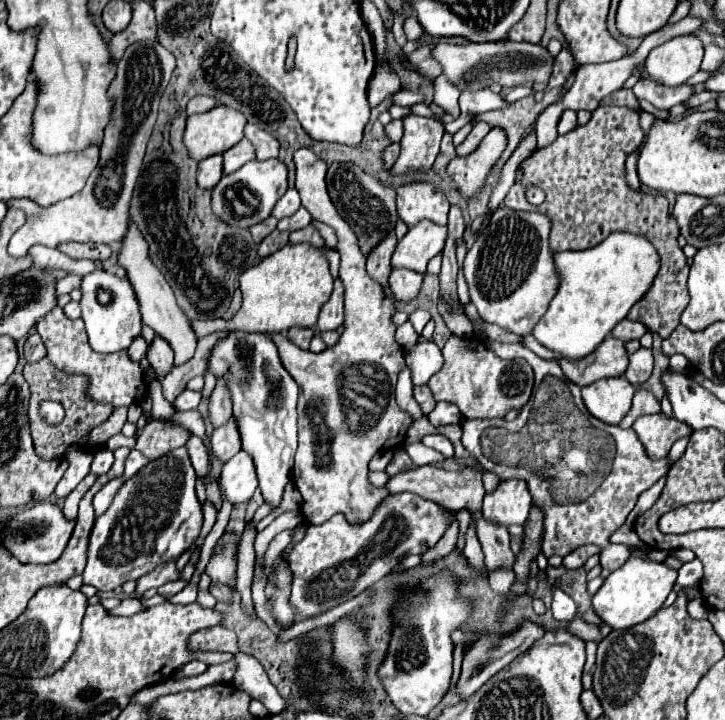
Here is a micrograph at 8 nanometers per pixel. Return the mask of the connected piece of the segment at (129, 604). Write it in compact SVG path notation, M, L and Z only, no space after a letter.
M123 598L121 604L111 610L111 614L113 616L133 616L133 614L137 614L141 610L143 610L143 606L141 606L139 600L135 600L135 598Z

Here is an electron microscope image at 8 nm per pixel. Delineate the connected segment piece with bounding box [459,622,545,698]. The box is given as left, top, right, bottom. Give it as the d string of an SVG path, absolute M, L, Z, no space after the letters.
M523 622L523 626L511 634L511 636L505 636L505 638L481 638L467 654L465 654L465 660L463 660L463 668L461 668L461 678L459 678L459 694L463 698L471 696L473 692L477 692L477 688L481 684L485 684L491 676L495 676L499 670L503 670L513 658L517 658L519 654L523 654L525 650L531 648L531 644L541 638L545 634L545 630L539 626L539 624L533 624L533 622Z

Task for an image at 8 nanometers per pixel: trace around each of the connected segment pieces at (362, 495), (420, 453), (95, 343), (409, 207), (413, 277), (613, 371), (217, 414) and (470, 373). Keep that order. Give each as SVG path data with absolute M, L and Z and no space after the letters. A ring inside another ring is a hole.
M307 148L297 150L293 160L297 164L295 188L301 194L303 206L311 212L313 220L329 224L337 232L337 252L341 254L339 278L345 286L345 330L337 346L313 354L291 344L285 334L271 334L283 368L287 368L301 388L297 404L299 448L295 454L293 480L303 496L301 514L307 524L323 524L337 512L347 516L349 524L363 524L389 496L387 488L375 488L369 482L369 460L379 450L395 450L401 446L413 422L411 416L395 404L397 374L405 366L405 352L401 352L401 346L395 342L397 326L391 320L397 306L395 300L383 292L381 284L367 276L365 256L359 252L355 232L351 232L351 226L331 204L325 186L327 164Z
M421 442L406 444L405 450L417 466L434 464L445 459L441 453L424 446Z
M99 268L93 274L83 276L81 290L83 290L83 298L81 298L83 322L85 322L85 328L87 328L87 336L89 336L91 348L95 352L99 352L99 354L111 354L111 352L127 350L131 346L131 342L137 336L141 336L141 330L143 330L143 320L139 316L137 296L135 296L135 290L131 288L131 282L127 278L121 280L115 274L109 274L103 268ZM101 292L109 292L111 294L111 302L109 304L101 304L99 302L99 294Z
M413 182L397 188L397 214L407 226L419 220L447 224L449 202L445 192L429 182Z
M393 268L389 276L393 298L399 302L409 302L411 298L415 298L421 288L421 282L423 282L423 276L407 268Z
M607 338L591 356L585 356L583 360L557 360L563 368L563 374L567 380L571 380L577 386L589 386L601 378L617 378L623 376L629 364L627 350L621 340Z
M217 380L217 386L211 394L211 404L209 404L209 416L213 422L213 428L223 426L233 414L231 408L231 398L227 396L227 388L223 388L223 380Z
M451 336L443 348L445 366L429 380L437 402L453 402L465 418L503 418L509 410L527 404L533 392L533 368L527 360L503 360L483 342Z

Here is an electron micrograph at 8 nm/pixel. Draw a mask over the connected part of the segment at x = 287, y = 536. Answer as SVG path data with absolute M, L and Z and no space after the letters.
M285 530L285 532L281 532L281 534L277 534L271 542L269 542L269 548L267 548L267 552L265 552L265 558L263 558L263 570L265 570L265 578L271 574L271 566L273 566L273 562L275 562L275 558L285 550L285 546L289 544L289 540L291 540L291 534L293 534L293 530Z

